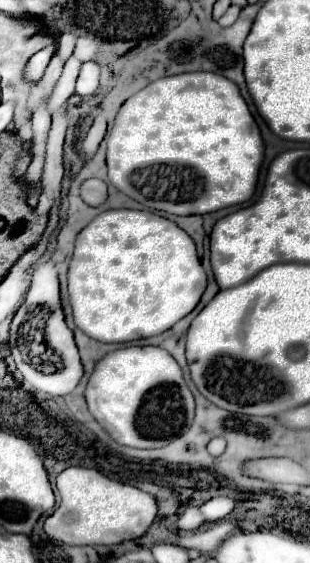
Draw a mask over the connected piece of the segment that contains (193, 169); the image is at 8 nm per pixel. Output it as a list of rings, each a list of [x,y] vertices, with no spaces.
[[[180,73],[150,83],[120,107],[108,135],[110,183],[144,207],[172,215],[204,215],[246,203],[256,191],[262,161],[264,141],[238,85],[218,73]]]

